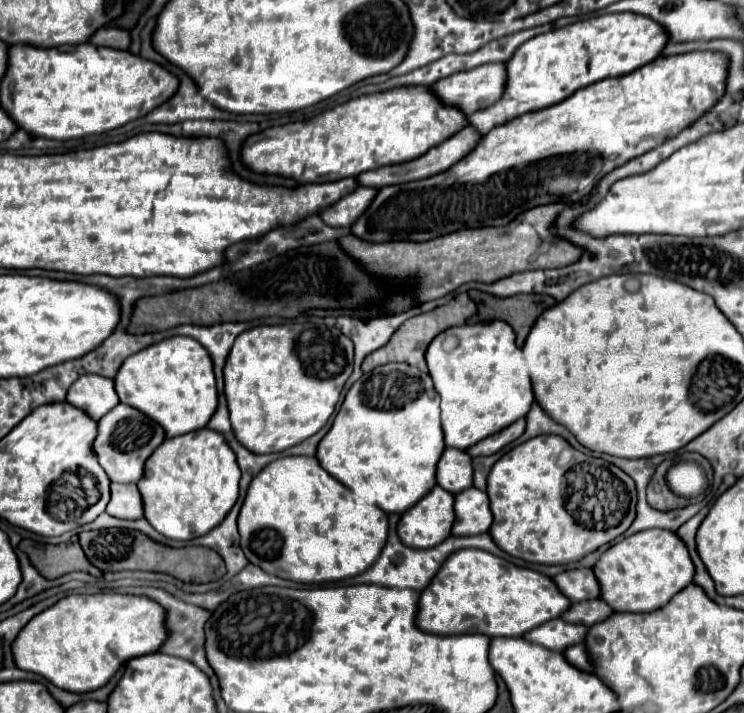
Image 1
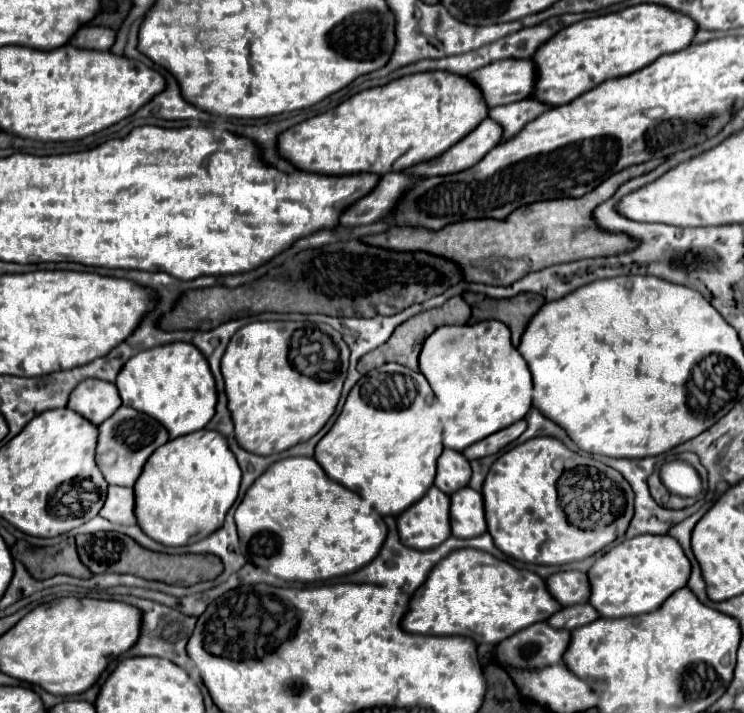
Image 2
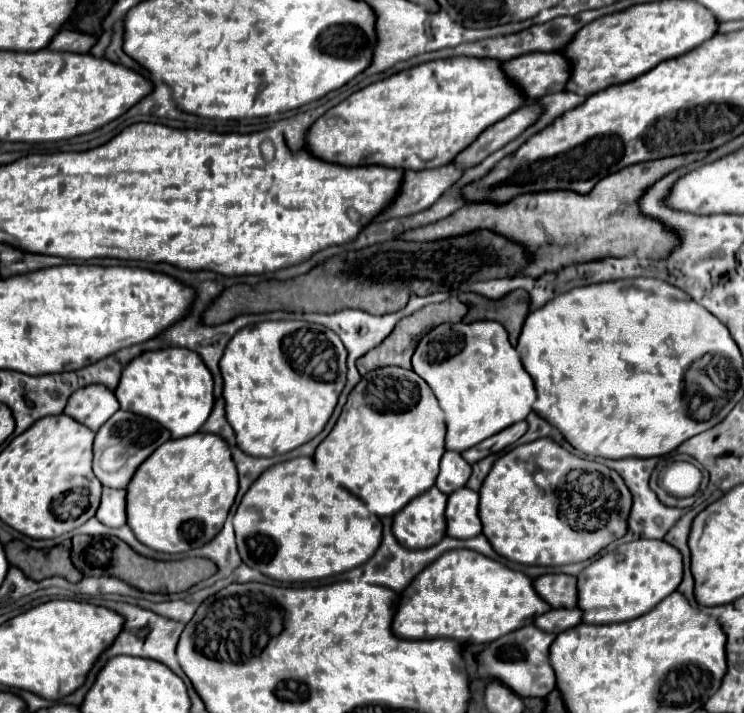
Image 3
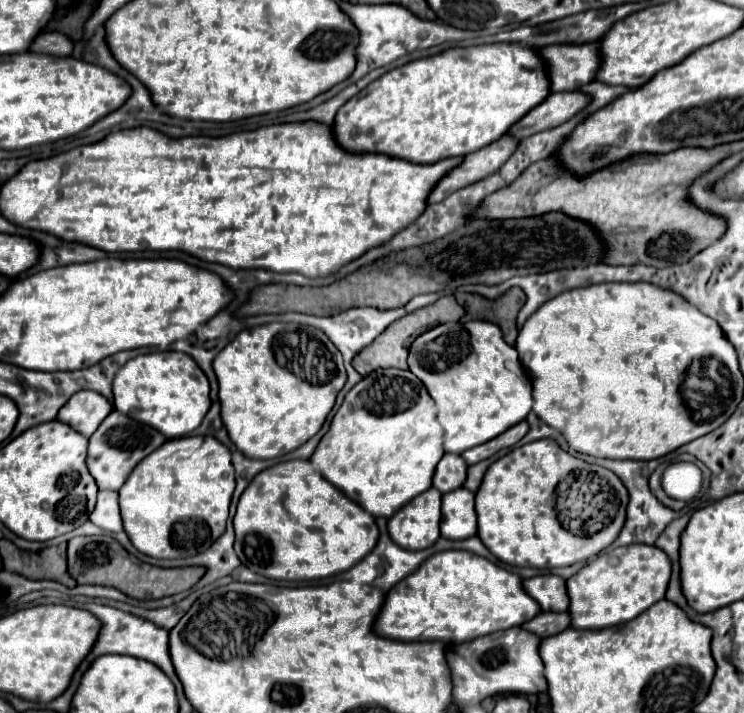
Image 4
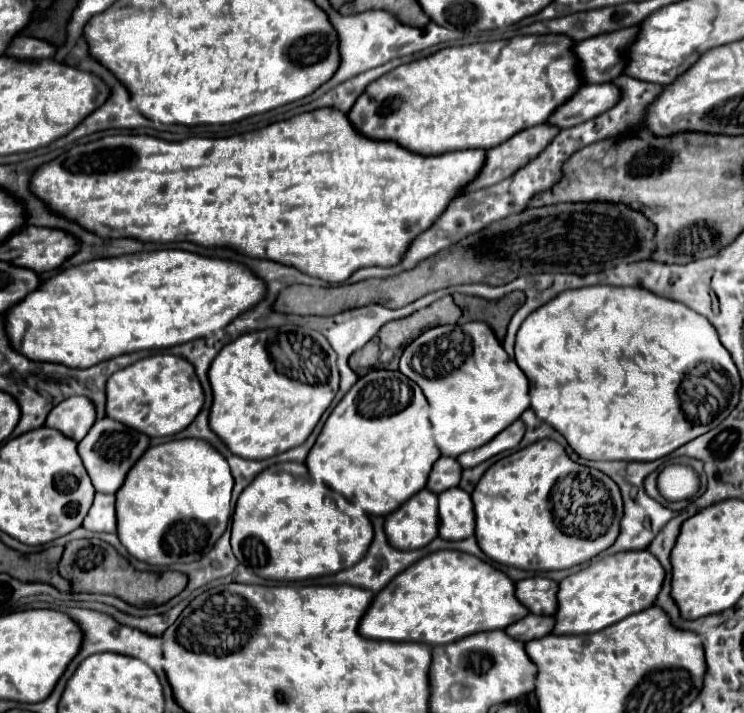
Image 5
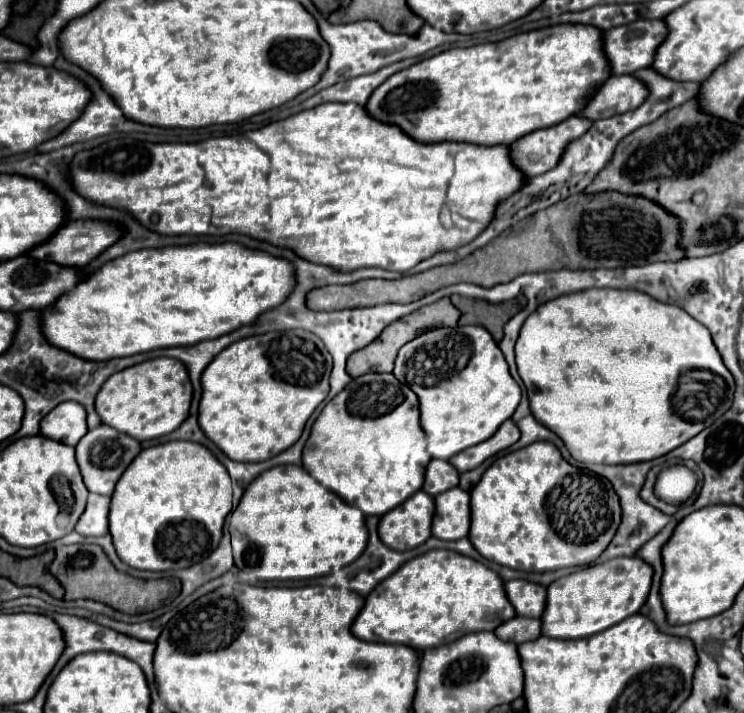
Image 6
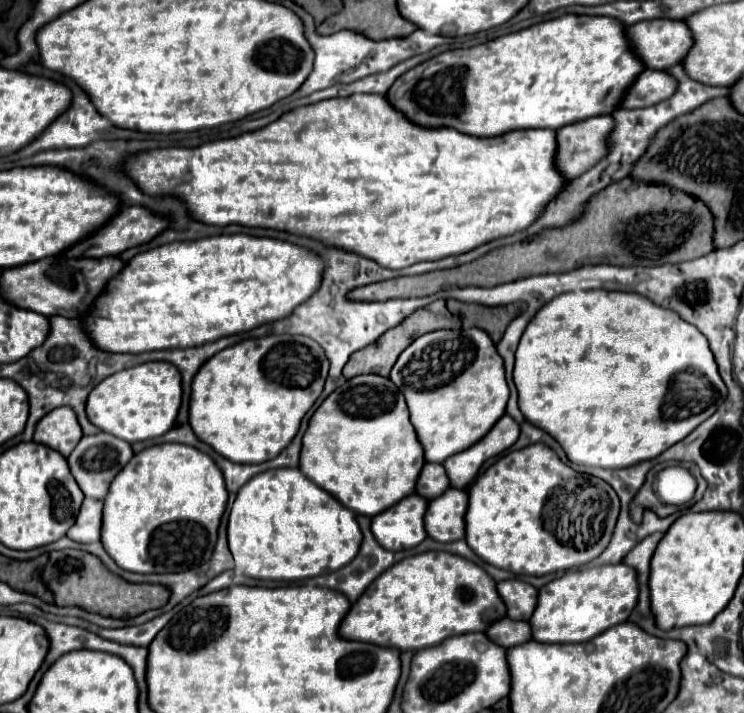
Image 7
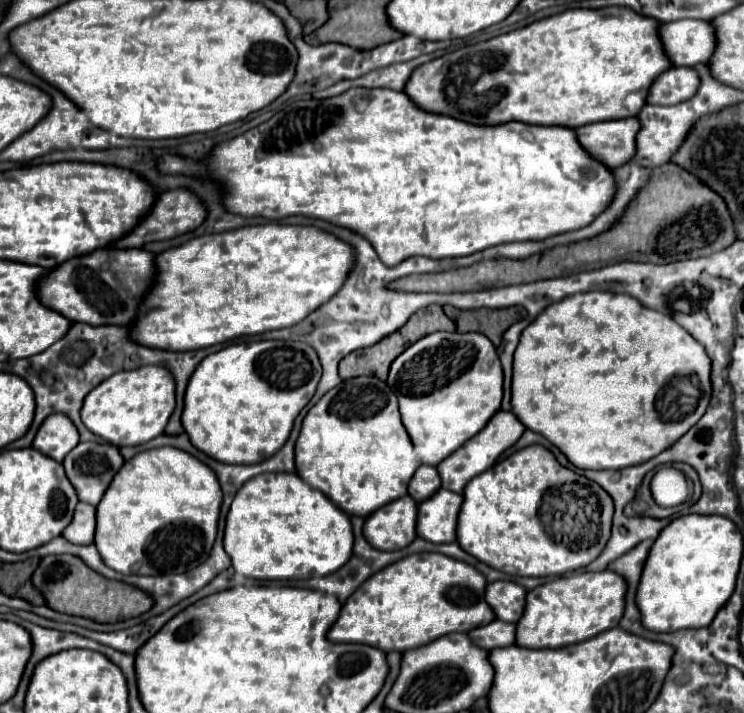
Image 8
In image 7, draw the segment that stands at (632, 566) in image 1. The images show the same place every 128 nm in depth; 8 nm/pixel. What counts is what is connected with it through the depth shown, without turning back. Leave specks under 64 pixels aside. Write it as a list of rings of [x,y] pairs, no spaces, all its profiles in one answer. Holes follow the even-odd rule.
[[[626,564],[596,566],[548,582],[540,588],[538,606],[530,618],[532,634],[536,642],[562,644],[562,642],[586,642],[604,630],[626,622],[638,602],[638,574]]]

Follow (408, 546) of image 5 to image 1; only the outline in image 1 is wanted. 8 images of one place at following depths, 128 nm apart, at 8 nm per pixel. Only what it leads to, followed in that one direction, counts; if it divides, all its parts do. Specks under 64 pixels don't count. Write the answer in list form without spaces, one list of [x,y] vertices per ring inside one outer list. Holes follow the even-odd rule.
[[[434,486],[398,522],[398,536],[406,546],[430,548],[450,536],[454,524],[454,496]]]

